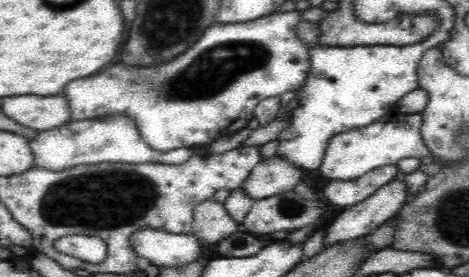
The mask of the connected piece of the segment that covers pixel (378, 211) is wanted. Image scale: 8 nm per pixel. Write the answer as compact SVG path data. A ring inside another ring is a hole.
M401 176L392 180L392 182L388 182L386 186L379 188L372 196L366 198L366 200L348 209L346 208L336 219L329 222L330 226L328 228L325 228L326 238L324 238L324 248L370 235L388 219L393 219L393 216L396 216L398 211L402 210L407 196L407 187L404 177Z

